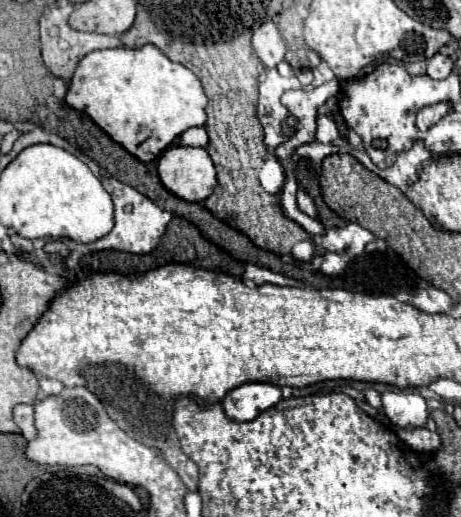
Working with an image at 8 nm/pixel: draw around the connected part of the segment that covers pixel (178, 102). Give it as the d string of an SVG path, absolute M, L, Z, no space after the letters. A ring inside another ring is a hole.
M144 45L144 47L140 47L140 49L128 49L128 47L116 47L116 49L98 49L98 51L90 51L86 57L82 57L80 59L80 63L78 63L78 67L76 67L76 71L74 71L74 77L72 77L72 81L70 81L70 87L68 87L68 93L66 93L66 103L70 105L70 107L74 107L74 109L78 109L78 111L84 111L84 113L88 113L90 117L92 117L92 121L98 125L98 127L102 127L116 143L120 143L126 151L130 151L134 157L138 157L140 161L154 161L156 157L160 157L160 153L162 153L162 149L166 149L178 135L182 135L186 129L190 129L190 127L202 127L204 125L204 121L206 121L206 113L204 113L204 107L206 107L206 103L208 103L208 97L204 95L204 91L202 91L202 85L200 85L200 81L198 81L198 77L190 71L190 69L186 69L183 65L180 65L180 61L176 61L179 63L174 63L174 61L170 61L158 47L154 47L154 45ZM148 139L154 139L154 141L158 141L160 145L164 145L164 147L140 147L142 143L146 143Z

